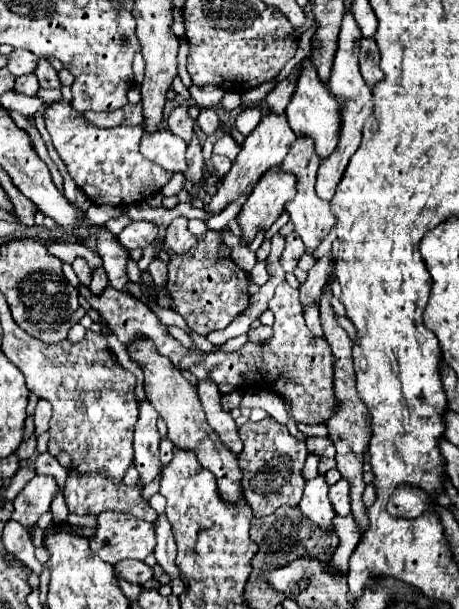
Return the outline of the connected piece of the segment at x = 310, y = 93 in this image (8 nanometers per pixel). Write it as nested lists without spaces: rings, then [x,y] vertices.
[[[310,66],[302,68],[296,92],[294,92],[294,96],[286,108],[286,116],[288,116],[290,128],[298,136],[306,136],[306,138],[314,140],[314,148],[316,148],[320,158],[330,156],[338,144],[340,126],[342,126],[340,124],[340,120],[342,120],[340,108],[342,108],[342,104],[336,100],[336,96],[330,92],[330,88],[326,84],[322,84],[322,80],[318,80],[316,70]]]

